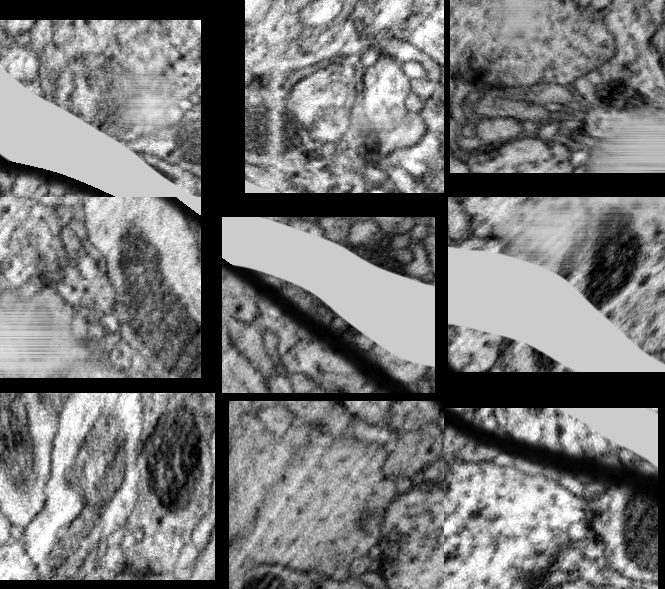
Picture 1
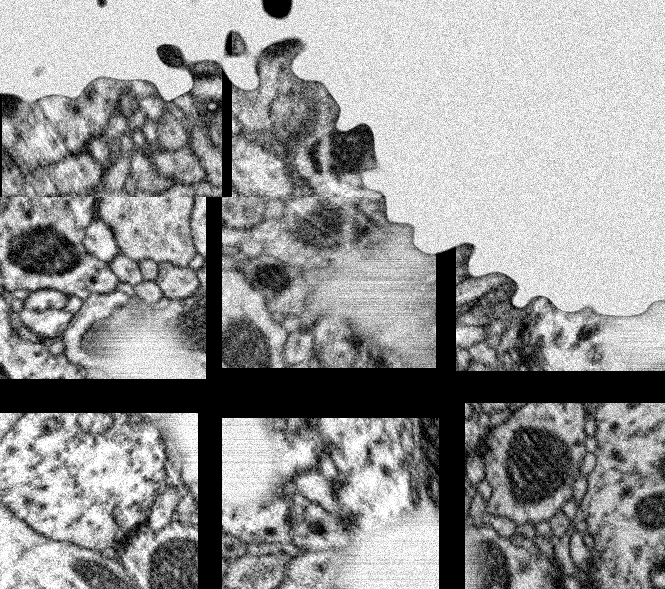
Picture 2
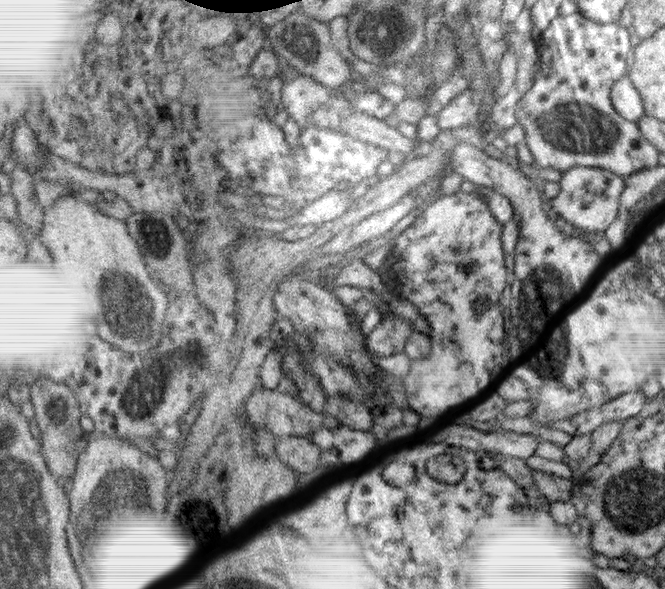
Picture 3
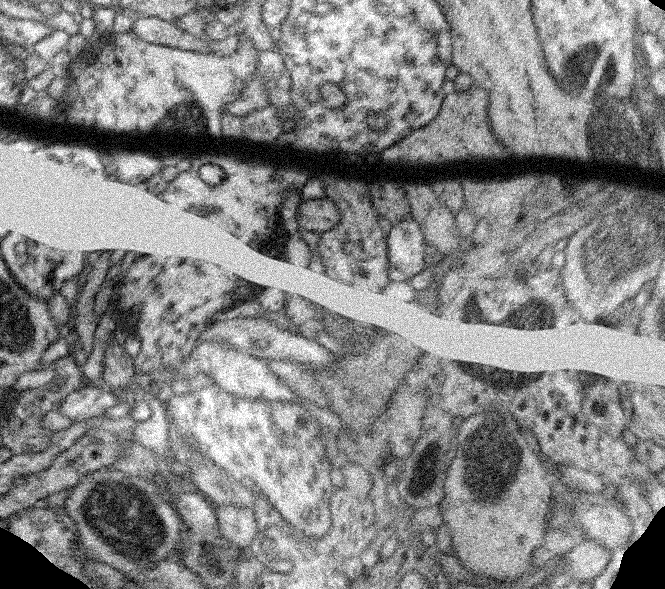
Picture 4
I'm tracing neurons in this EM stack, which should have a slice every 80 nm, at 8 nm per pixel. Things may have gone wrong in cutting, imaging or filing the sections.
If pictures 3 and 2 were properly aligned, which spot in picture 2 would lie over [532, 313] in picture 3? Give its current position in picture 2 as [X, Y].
[433, 459]

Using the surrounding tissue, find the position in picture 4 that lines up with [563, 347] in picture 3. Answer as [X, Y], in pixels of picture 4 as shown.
[165, 117]

